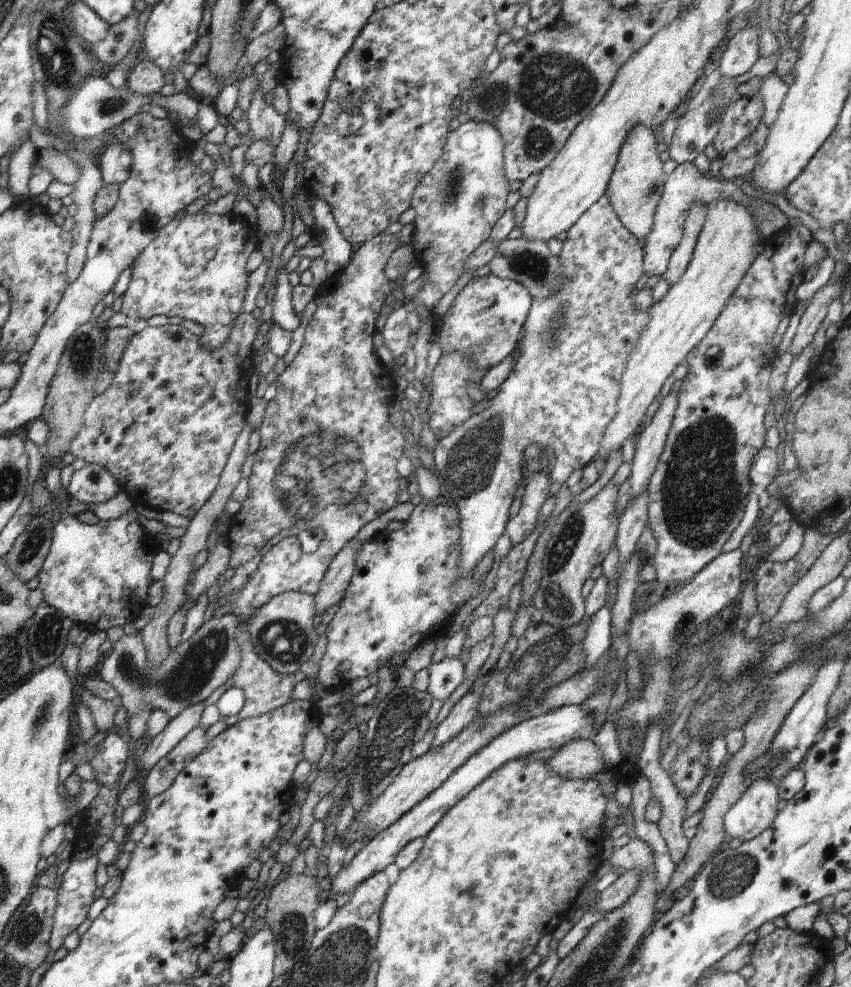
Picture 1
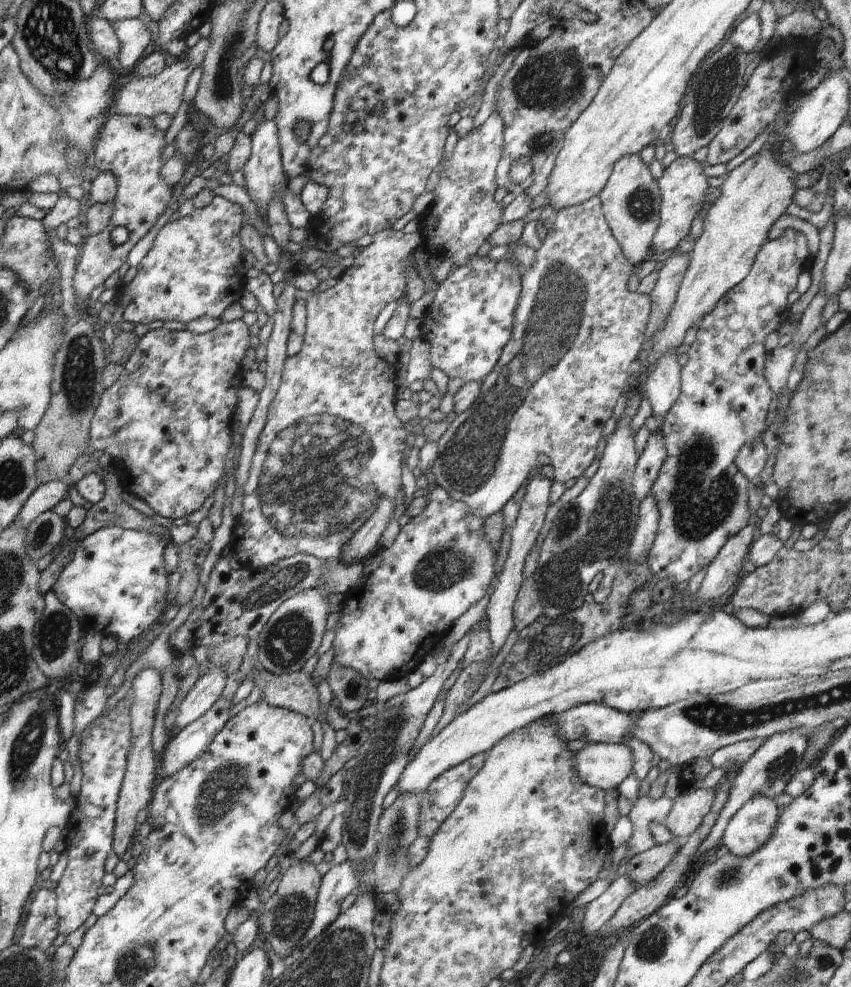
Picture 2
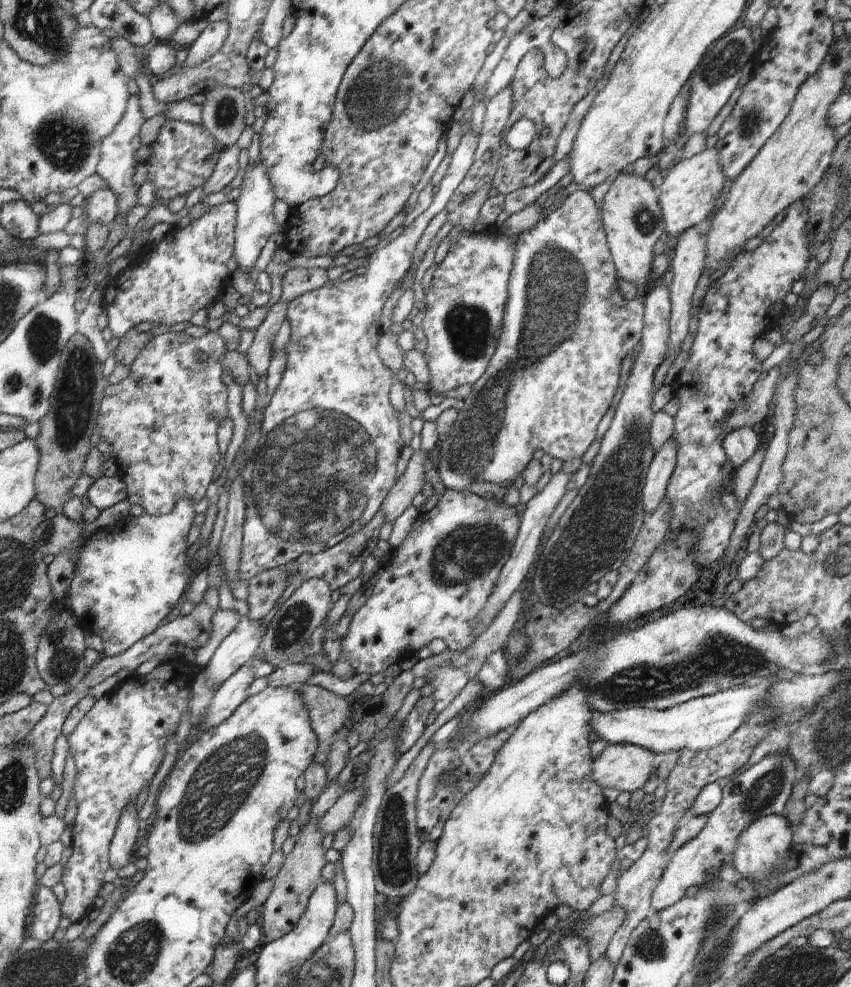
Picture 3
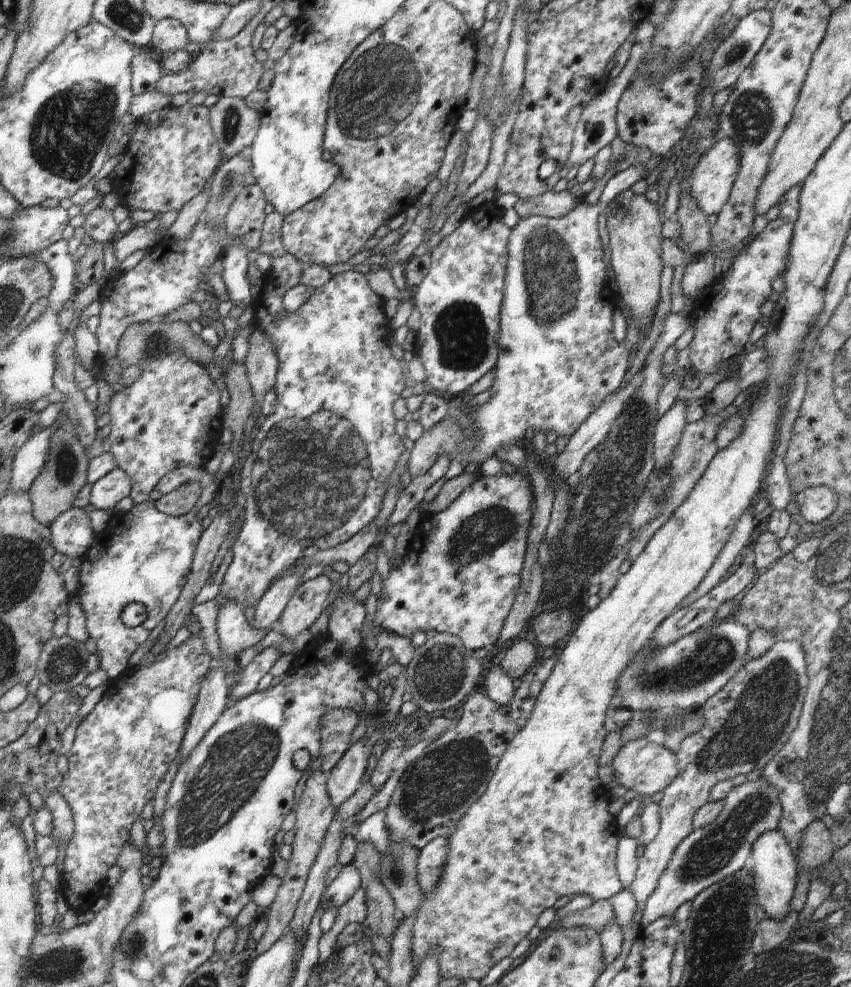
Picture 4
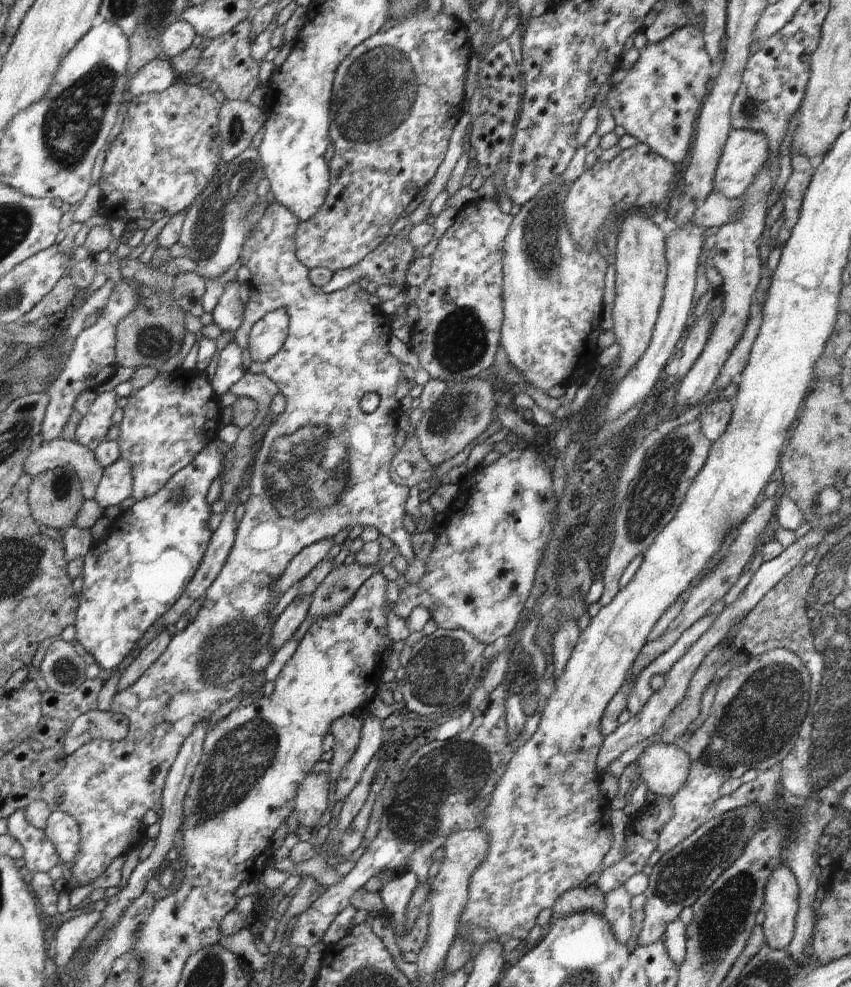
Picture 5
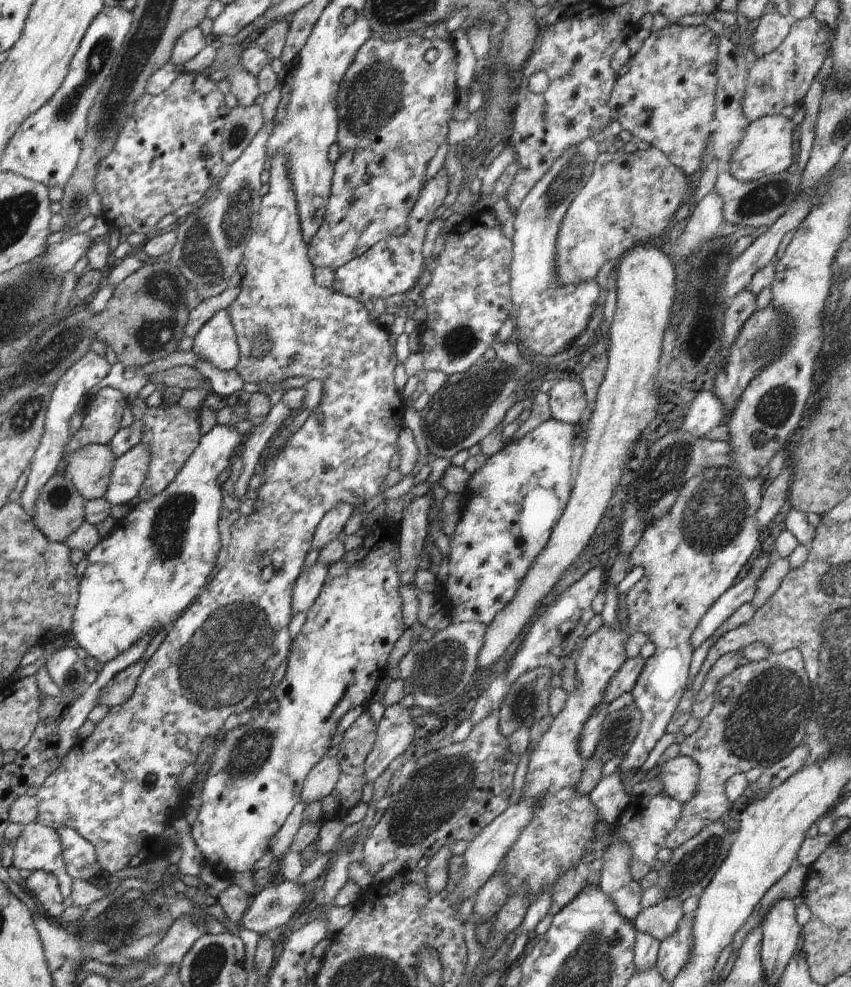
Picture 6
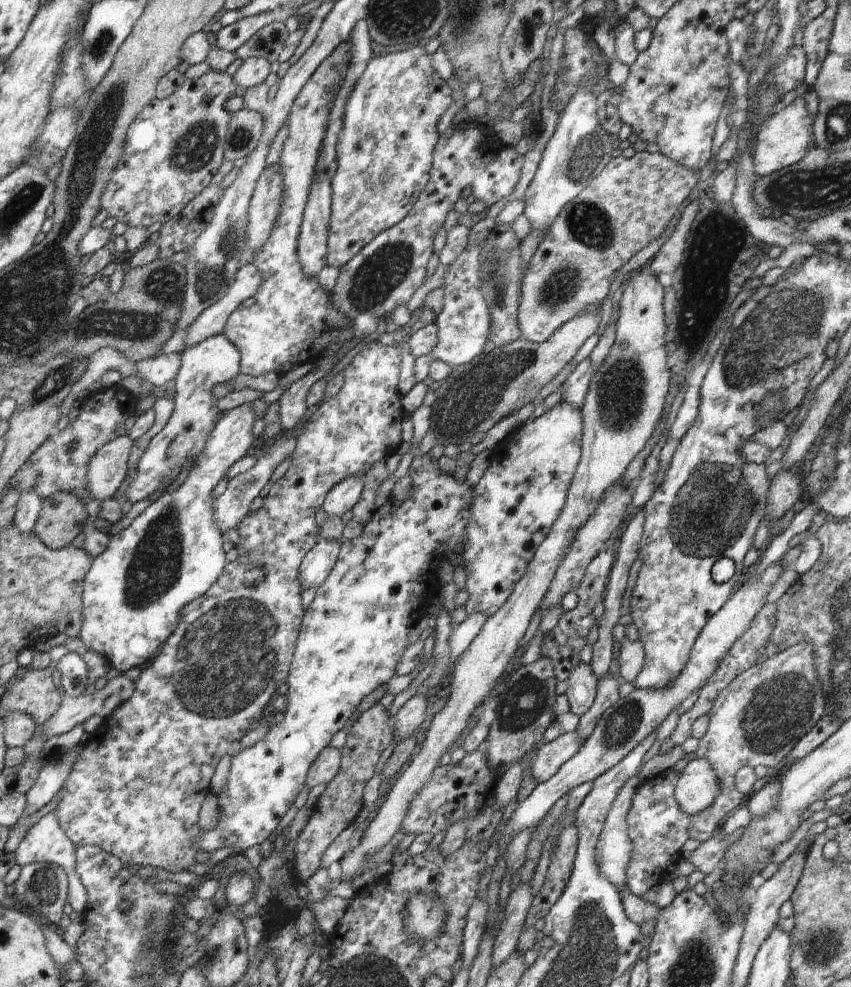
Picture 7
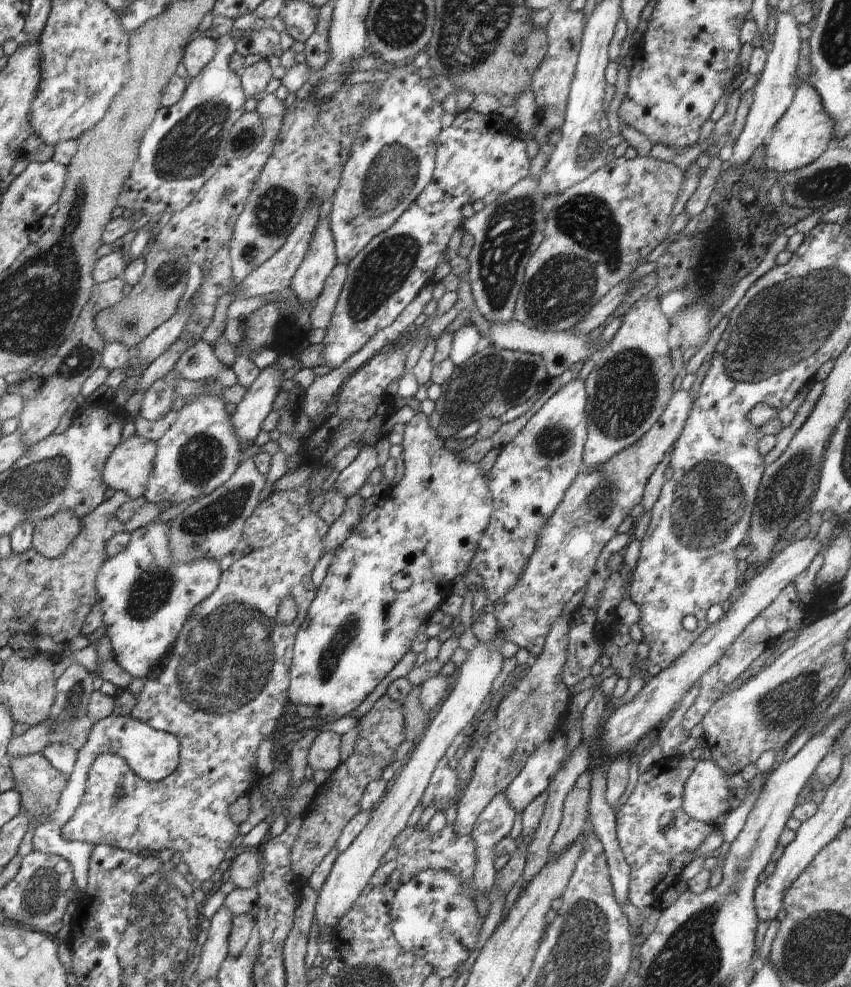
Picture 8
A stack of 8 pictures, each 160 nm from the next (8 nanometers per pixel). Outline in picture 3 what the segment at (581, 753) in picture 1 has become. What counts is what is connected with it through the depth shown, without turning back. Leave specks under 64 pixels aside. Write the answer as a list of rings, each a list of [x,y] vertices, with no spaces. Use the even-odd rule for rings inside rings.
[[[607,745],[592,762],[592,778],[603,790],[640,790],[656,770],[654,753],[636,745]]]

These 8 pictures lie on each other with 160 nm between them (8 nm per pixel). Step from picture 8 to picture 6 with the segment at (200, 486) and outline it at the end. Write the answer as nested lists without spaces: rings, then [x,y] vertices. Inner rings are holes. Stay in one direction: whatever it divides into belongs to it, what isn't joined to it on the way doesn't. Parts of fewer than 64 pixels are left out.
[[[227,309],[216,312],[193,340],[191,352],[200,360],[210,362],[214,368],[223,372],[235,371],[240,360],[239,347]],[[143,443],[134,446],[123,456],[116,458],[113,470],[109,475],[109,488],[103,495],[110,504],[130,504],[130,501],[139,496],[140,488],[148,475],[150,454]]]

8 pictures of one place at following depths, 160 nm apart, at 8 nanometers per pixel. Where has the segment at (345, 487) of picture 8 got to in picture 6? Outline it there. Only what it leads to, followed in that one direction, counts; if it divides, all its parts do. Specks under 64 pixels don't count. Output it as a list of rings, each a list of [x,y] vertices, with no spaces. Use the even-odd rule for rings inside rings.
[[[336,504],[332,510],[328,510],[314,532],[311,548],[322,550],[326,544],[338,539],[354,510],[355,507],[350,504]]]

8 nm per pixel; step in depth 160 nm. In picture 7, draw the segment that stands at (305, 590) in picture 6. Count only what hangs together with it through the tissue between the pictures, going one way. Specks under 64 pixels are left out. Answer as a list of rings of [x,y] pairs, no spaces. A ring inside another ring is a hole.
[[[321,538],[312,550],[302,559],[299,568],[299,581],[303,590],[318,588],[324,584],[332,568],[336,565],[341,542]]]

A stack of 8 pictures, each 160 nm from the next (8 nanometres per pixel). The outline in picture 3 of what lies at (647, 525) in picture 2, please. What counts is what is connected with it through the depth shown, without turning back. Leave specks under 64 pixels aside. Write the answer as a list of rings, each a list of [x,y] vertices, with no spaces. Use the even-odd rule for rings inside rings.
[[[670,438],[660,452],[653,456],[643,487],[642,504],[646,516],[652,516],[666,497],[668,482],[676,463],[676,444]]]

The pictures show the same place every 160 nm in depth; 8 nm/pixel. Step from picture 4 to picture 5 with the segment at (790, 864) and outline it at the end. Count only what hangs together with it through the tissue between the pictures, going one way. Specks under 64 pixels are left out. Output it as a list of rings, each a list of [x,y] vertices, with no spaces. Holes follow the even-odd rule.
[[[780,864],[780,866],[776,866],[772,870],[772,876],[770,876],[770,880],[768,880],[764,890],[761,909],[766,917],[762,925],[766,945],[773,950],[786,949],[792,941],[792,936],[794,936],[796,916],[799,910],[799,887],[795,881],[794,874],[786,865]]]

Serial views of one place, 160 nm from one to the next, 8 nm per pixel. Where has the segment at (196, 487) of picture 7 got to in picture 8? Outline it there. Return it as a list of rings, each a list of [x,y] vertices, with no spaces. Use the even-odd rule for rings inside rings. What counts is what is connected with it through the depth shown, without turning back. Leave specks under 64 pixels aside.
[[[269,365],[259,372],[258,378],[247,388],[242,402],[232,417],[234,434],[241,441],[252,441],[260,434],[262,422],[270,412],[274,398],[278,396],[282,374],[277,365]],[[155,520],[132,531],[128,546],[116,556],[108,557],[96,577],[95,587],[102,606],[103,624],[108,626],[105,634],[112,643],[115,661],[134,678],[154,675],[177,641],[194,607],[212,596],[220,582],[218,561],[204,558],[194,563],[175,563],[171,559],[167,535],[170,523],[159,524]]]

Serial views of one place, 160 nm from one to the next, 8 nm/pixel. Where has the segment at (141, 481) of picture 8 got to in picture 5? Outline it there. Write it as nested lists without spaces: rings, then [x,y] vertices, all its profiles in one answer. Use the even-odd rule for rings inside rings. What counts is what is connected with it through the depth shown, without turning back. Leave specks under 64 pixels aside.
[[[50,440],[30,451],[24,462],[23,474],[35,477],[58,466],[74,466],[81,481],[84,500],[95,498],[96,487],[101,482],[102,466],[94,460],[94,451],[75,440]]]

